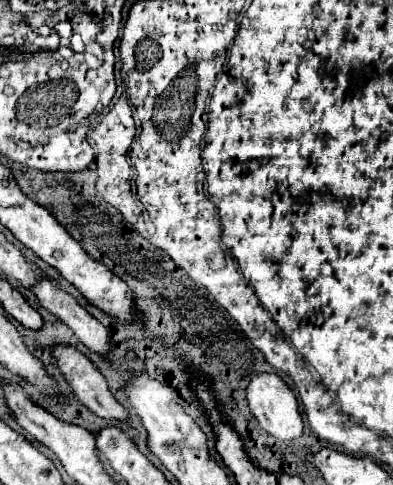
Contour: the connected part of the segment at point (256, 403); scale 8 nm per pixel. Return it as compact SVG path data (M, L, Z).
M260 373L254 375L246 389L246 399L250 405L252 415L258 419L260 427L266 429L270 435L274 435L280 441L292 441L302 435L302 415L298 411L298 401L294 393L288 389L288 385L276 375L276 373Z

